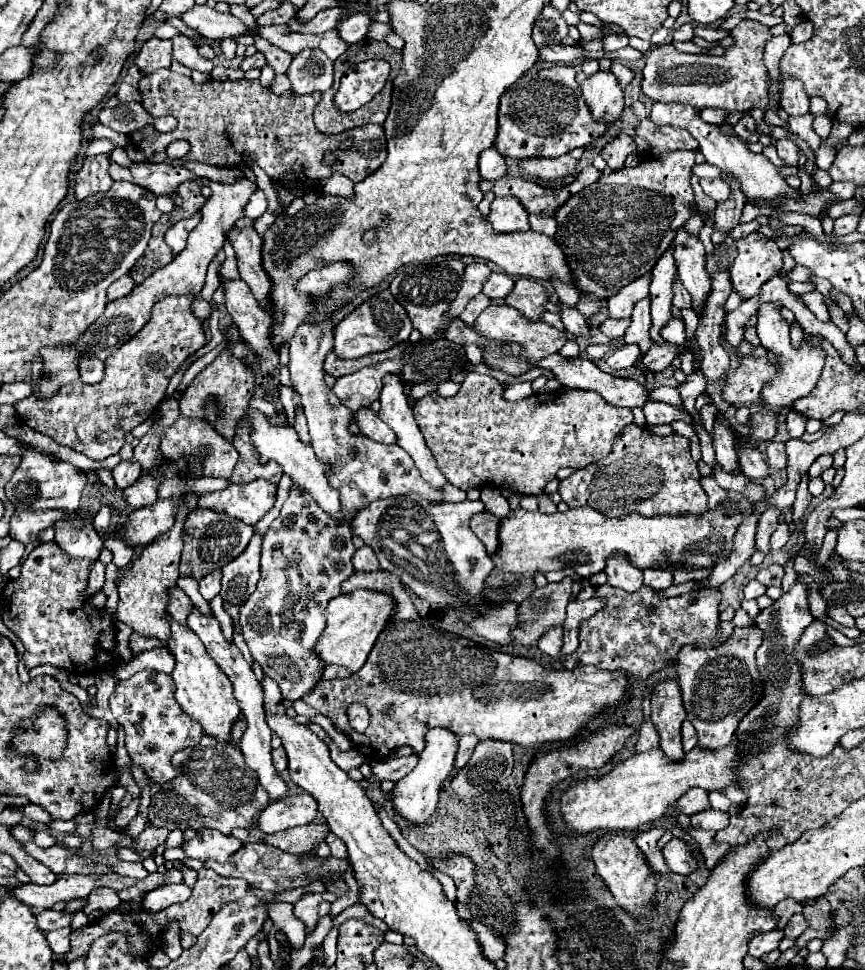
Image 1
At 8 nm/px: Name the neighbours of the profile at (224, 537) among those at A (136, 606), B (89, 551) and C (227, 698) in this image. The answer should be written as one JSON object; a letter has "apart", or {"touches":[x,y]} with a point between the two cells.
{"A":{"touches":[182,543]},"B":"apart","C":"apart"}

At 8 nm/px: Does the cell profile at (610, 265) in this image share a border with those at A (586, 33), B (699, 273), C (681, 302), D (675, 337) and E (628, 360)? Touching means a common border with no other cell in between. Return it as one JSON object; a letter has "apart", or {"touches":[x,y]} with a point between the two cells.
{"A":"apart","B":{"touches":[675,234]},"C":"apart","D":"apart","E":"apart"}

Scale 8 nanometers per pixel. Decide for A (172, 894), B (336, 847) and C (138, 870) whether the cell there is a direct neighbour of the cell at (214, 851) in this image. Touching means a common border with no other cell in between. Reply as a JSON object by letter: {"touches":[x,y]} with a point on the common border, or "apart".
{"A":"apart","B":"apart","C":"apart"}

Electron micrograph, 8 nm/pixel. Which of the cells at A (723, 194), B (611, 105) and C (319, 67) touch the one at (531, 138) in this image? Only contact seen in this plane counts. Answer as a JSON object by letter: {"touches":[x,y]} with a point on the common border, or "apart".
{"A":"apart","B":{"touches":[588,108]},"C":"apart"}

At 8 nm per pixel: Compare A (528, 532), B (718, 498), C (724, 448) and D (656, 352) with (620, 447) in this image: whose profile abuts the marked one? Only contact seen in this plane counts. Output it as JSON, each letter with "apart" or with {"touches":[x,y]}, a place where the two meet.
{"A":{"touches":[638,513]},"B":{"touches":[705,493]},"C":"apart","D":"apart"}

